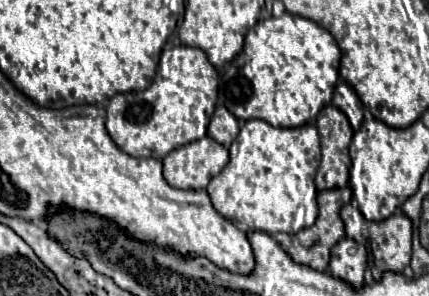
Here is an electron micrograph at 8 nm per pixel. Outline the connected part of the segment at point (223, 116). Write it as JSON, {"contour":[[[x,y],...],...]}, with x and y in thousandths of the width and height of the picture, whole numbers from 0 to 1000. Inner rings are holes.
{"contour":[[[510,358],[492,392],[483,459],[534,500],[538,480],[552,466],[552,453],[557,453],[557,405],[524,358]]]}

